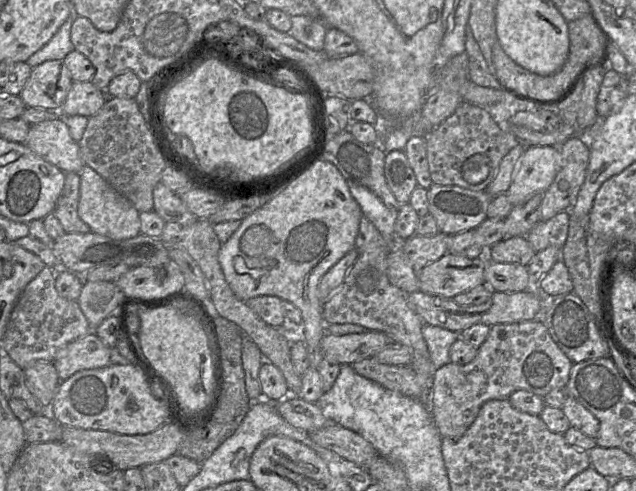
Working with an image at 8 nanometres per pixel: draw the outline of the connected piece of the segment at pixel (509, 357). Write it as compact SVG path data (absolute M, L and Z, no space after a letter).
M537 318L490 326L486 340L478 347L476 357L466 365L449 362L434 371L432 417L442 437L458 439L475 421L482 405L493 399L509 399L516 390L527 390L544 398L553 389L564 389L573 362L558 347L543 322Z

